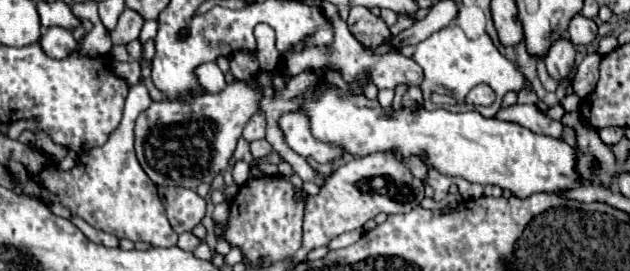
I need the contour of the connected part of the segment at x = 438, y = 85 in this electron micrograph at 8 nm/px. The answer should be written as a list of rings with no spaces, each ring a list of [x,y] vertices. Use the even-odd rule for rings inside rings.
[[[450,25],[444,27],[436,33],[432,33],[426,41],[412,45],[412,47],[402,47],[402,55],[414,59],[422,69],[424,69],[424,81],[422,81],[422,93],[424,93],[424,107],[446,107],[450,111],[476,111],[482,113],[484,117],[494,117],[498,113],[498,107],[502,105],[502,97],[508,91],[520,91],[524,85],[524,75],[518,69],[516,63],[508,61],[506,57],[500,55],[500,51],[494,47],[494,43],[490,41],[490,37],[484,33],[478,39],[468,39],[464,35],[464,31],[458,25]],[[476,85],[490,85],[496,93],[496,99],[490,107],[476,107],[476,105],[468,105],[464,103],[464,97],[468,95],[468,91]],[[432,93],[440,93],[440,95],[450,95],[456,99],[456,105],[436,105],[430,101]]]

